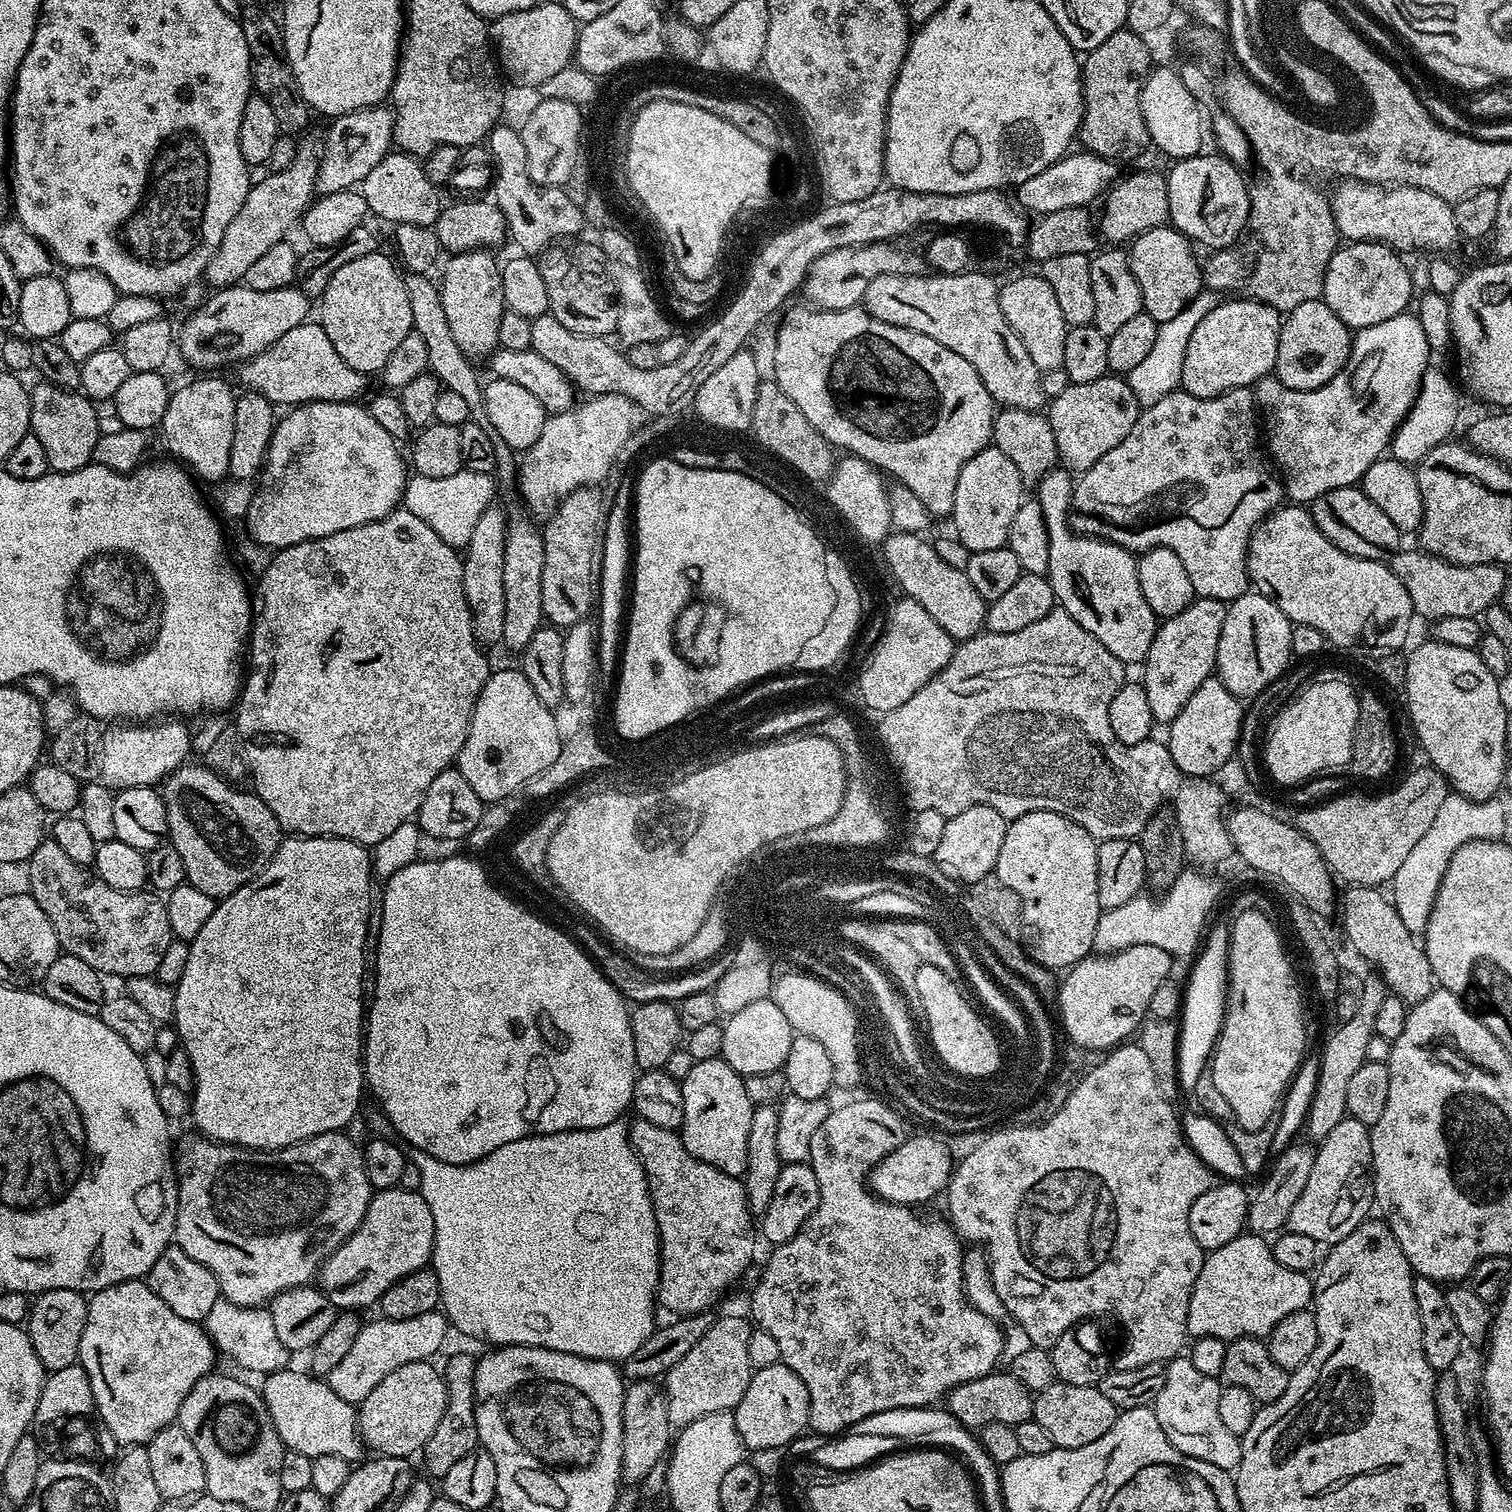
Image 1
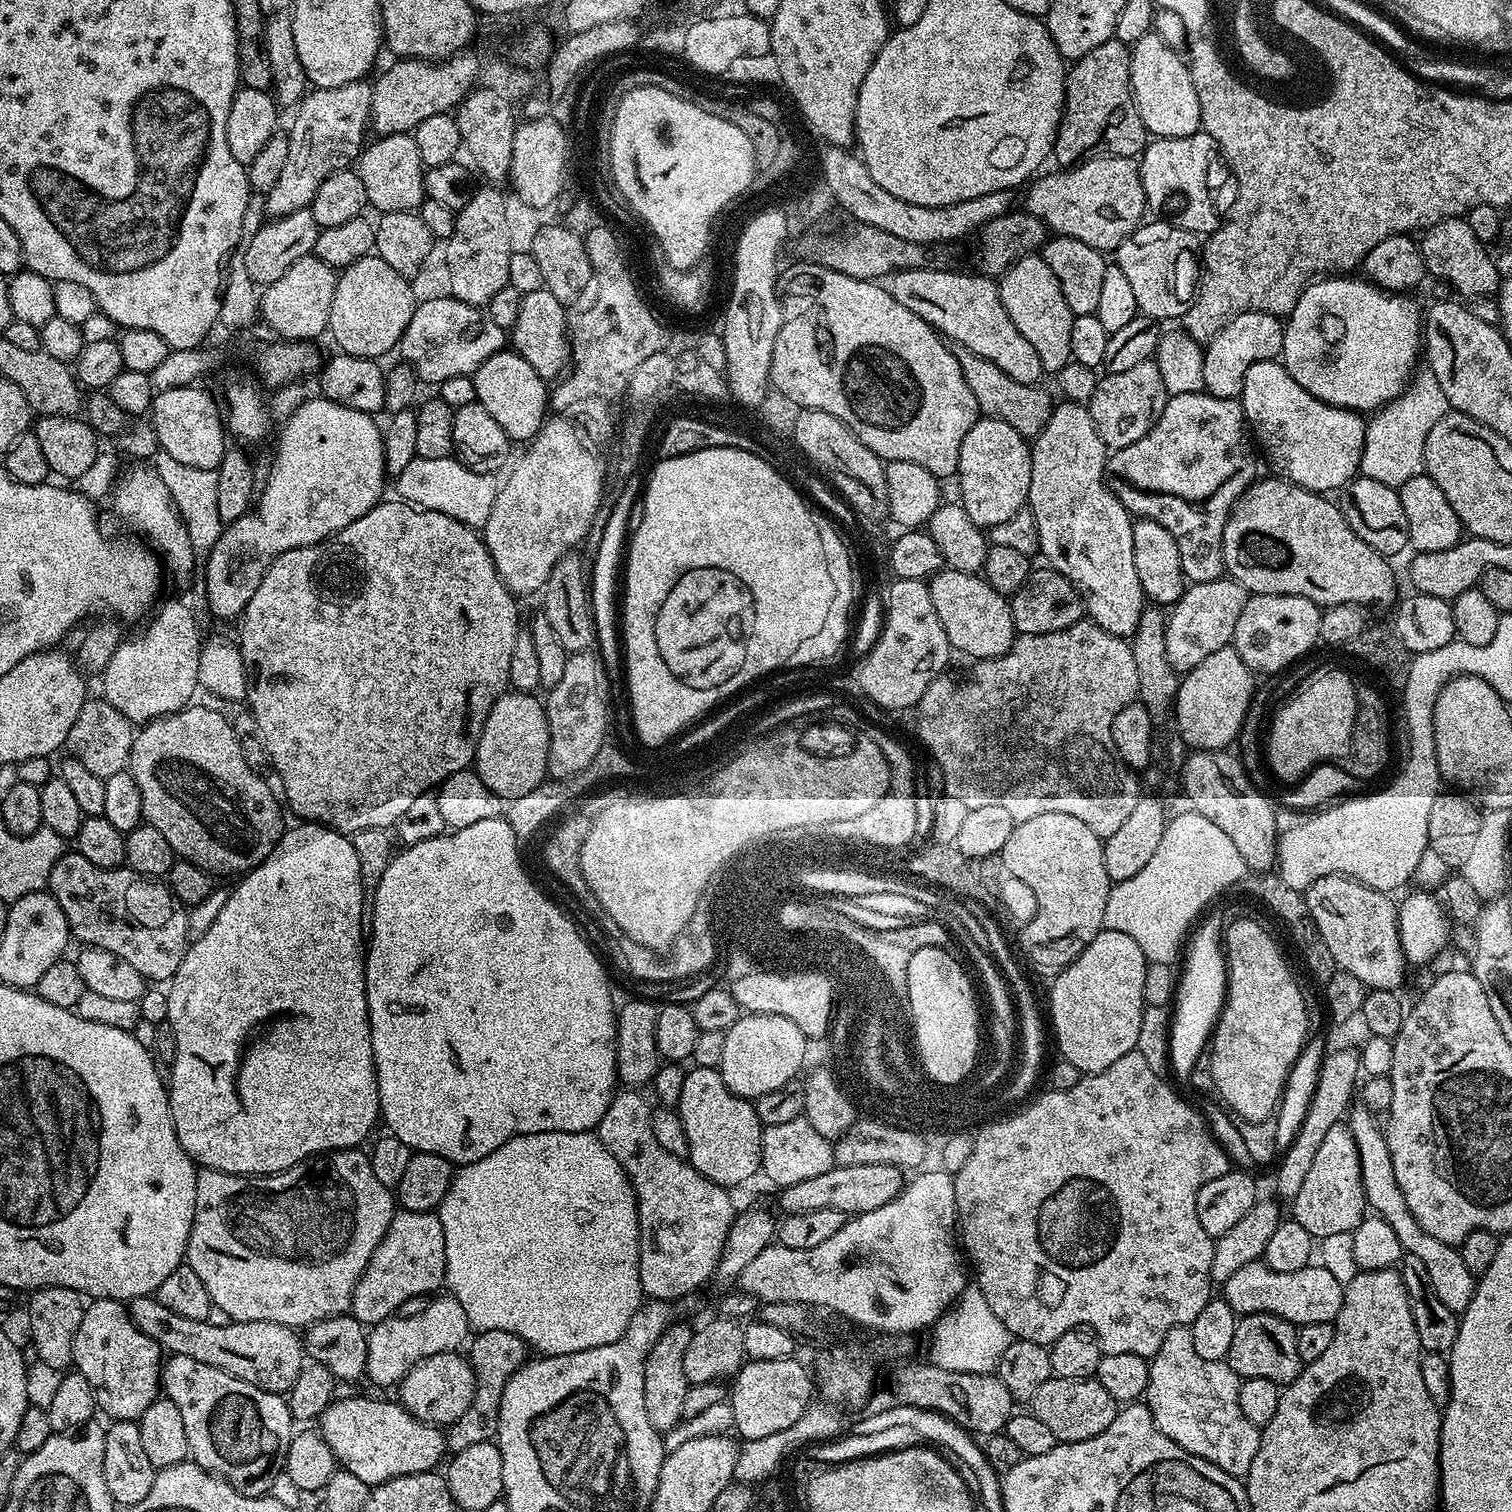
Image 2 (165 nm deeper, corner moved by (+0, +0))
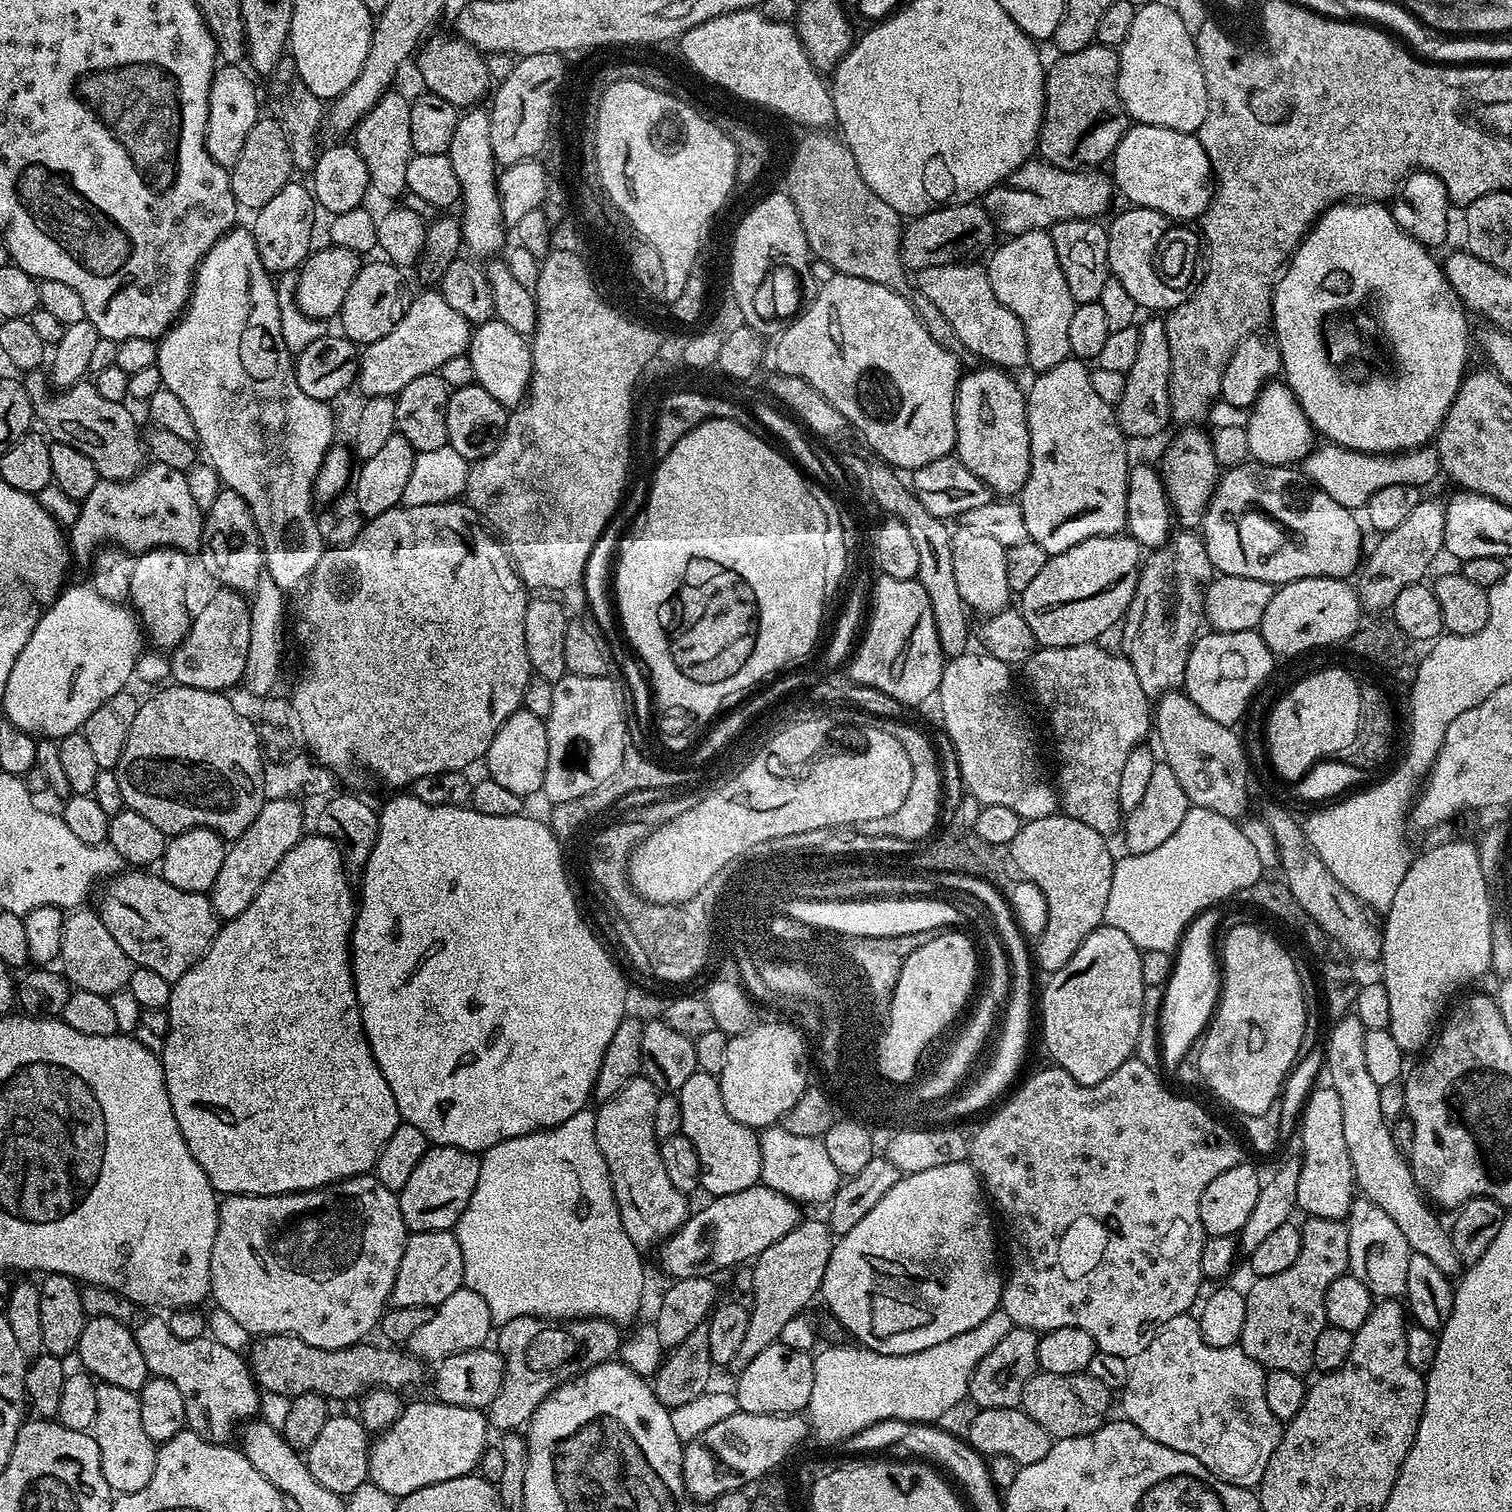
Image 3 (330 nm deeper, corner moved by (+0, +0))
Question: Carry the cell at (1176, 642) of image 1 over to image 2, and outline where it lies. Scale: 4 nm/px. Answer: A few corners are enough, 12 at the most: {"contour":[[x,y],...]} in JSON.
{"contour":[[1231,578],[1189,583],[1167,613],[1183,674],[1229,647],[1248,597]]}

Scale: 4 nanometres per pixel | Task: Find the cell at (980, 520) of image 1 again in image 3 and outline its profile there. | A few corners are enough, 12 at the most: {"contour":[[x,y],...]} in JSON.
{"contour":[[995,366],[956,387],[955,455],[1000,498],[1030,474],[1026,392]]}

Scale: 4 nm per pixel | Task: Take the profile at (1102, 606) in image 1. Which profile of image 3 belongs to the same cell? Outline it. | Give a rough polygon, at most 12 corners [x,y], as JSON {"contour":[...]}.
{"contour":[[1085,361],[1026,392],[1028,539],[1126,528],[1128,448]]}

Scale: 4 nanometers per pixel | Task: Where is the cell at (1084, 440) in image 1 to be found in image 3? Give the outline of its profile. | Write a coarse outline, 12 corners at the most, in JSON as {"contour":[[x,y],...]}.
{"contour":[[1164,320],[1139,325],[1138,358],[1114,405],[1125,437],[1170,424]]}

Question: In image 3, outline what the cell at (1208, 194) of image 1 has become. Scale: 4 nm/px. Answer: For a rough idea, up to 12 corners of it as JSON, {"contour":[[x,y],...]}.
{"contour":[[1133,123],[1110,176],[1129,205],[1199,221],[1214,191],[1199,135]]}

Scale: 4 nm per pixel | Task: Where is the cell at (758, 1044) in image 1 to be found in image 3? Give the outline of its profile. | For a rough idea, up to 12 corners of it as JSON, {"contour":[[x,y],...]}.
{"contour":[[792,1024],[728,1038],[718,1077],[753,1130],[794,1106],[810,1061]]}

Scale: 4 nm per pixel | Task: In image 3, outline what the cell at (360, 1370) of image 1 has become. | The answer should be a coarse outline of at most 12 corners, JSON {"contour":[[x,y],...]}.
{"contour":[[461,1286],[436,1305],[407,1351],[439,1362],[485,1347],[494,1332],[482,1294]]}

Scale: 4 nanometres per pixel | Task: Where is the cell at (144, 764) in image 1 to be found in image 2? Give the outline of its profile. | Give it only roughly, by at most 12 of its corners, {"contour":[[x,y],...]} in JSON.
{"contour":[[180,598],[121,639],[103,699],[136,726],[193,703],[202,631]]}

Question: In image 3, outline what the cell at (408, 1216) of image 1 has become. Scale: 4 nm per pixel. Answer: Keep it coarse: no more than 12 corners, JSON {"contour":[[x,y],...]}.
{"contour":[[455,1231],[414,1232],[391,1307],[435,1309],[464,1283]]}

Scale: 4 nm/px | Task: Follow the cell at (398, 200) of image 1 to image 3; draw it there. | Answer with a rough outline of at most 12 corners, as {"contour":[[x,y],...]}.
{"contour":[[396,91],[356,125],[371,191],[406,192],[410,100]]}

